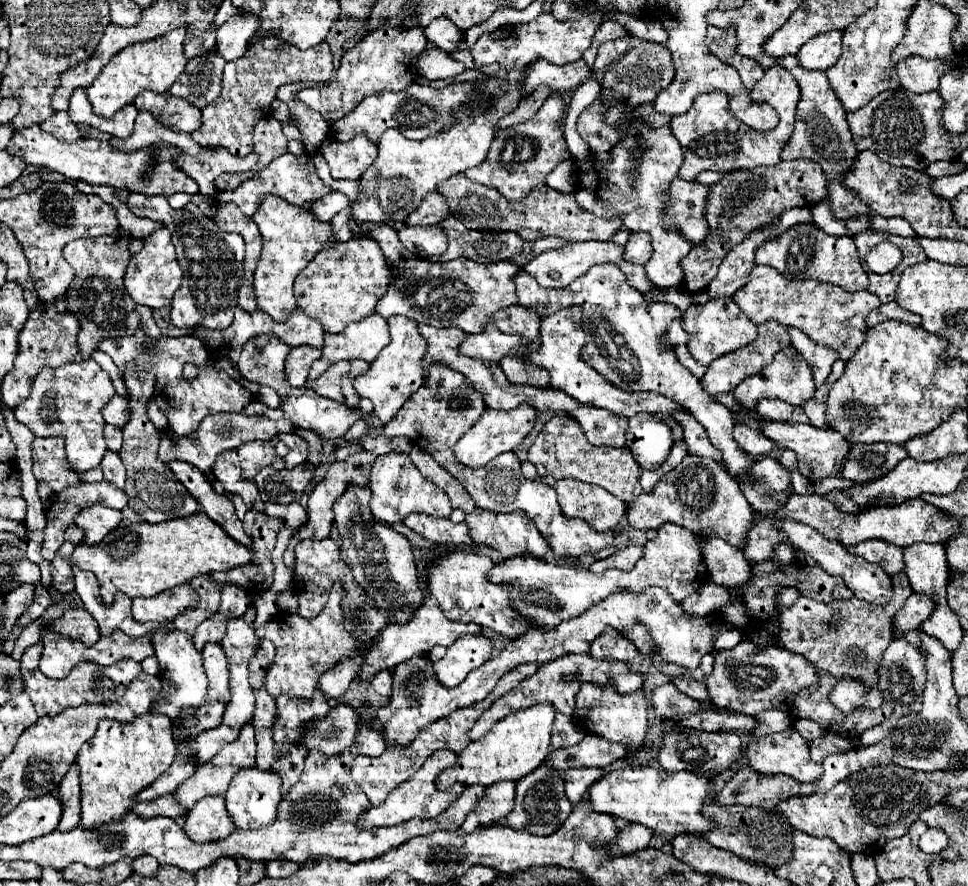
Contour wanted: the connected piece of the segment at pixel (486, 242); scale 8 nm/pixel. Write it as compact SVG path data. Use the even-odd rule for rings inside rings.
M449 215L441 227L449 237L449 247L445 255L429 257L429 261L451 261L457 257L467 257L477 263L495 263L513 259L525 249L525 243L517 233L491 233L467 229L459 219Z

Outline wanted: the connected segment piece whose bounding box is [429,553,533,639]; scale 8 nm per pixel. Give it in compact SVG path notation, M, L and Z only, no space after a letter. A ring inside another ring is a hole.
M449 553L445 557L439 557L433 563L433 567L429 571L429 589L447 619L485 625L505 637L515 639L517 635L523 635L527 631L521 627L529 627L529 623L533 623L533 621L529 621L527 617L517 613L517 609L511 605L513 585L489 581L489 571L493 567L495 567L495 563L485 555Z

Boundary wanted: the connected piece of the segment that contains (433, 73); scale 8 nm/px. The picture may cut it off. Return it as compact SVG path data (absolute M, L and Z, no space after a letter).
M425 51L425 57L417 61L417 69L427 79L453 79L465 71L465 63L455 61L445 51Z

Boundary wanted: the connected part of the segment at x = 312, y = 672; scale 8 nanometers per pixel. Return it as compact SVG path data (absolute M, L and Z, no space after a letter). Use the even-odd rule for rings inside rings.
M337 583L331 593L325 609L313 617L305 619L301 615L291 613L277 613L269 623L261 625L257 629L257 637L269 639L277 653L271 661L267 673L265 673L265 689L271 693L271 697L277 697L279 693L285 693L289 697L299 699L311 699L313 691L319 687L317 677L331 667L335 661L357 649L357 641L343 629L343 613L341 613L341 583Z

